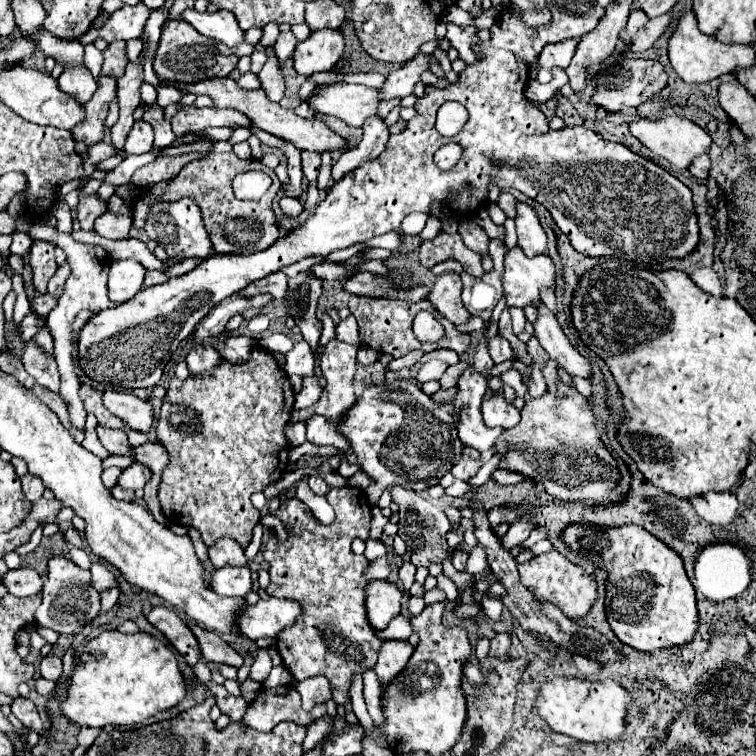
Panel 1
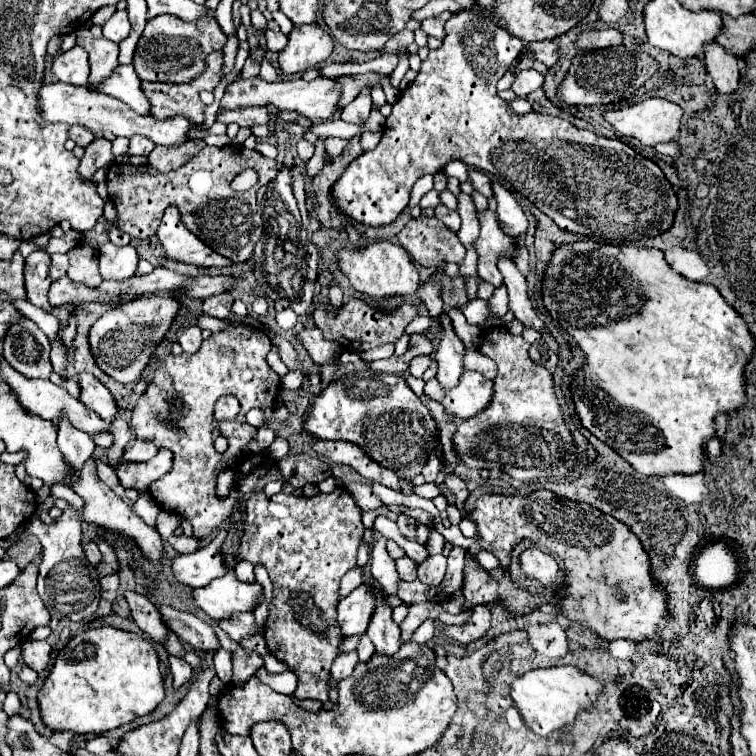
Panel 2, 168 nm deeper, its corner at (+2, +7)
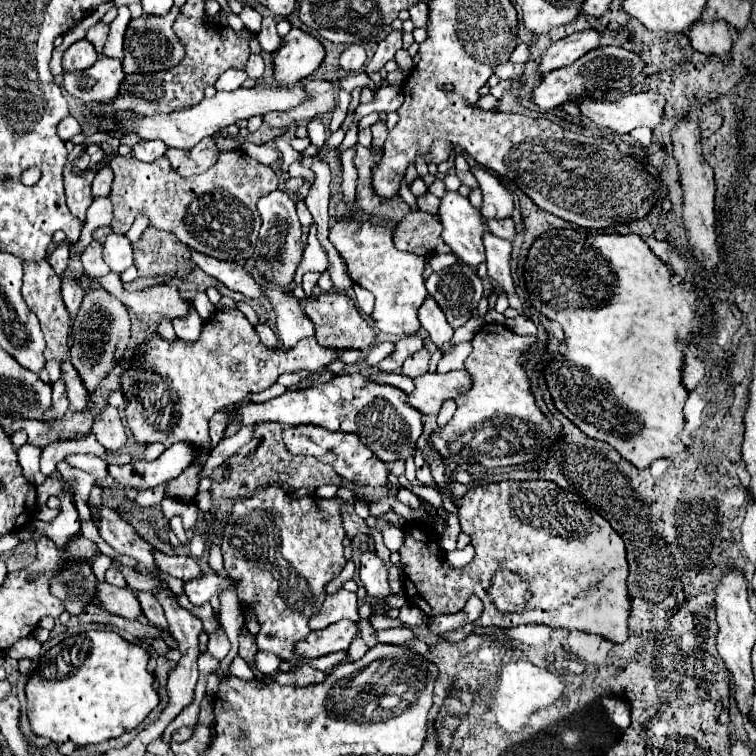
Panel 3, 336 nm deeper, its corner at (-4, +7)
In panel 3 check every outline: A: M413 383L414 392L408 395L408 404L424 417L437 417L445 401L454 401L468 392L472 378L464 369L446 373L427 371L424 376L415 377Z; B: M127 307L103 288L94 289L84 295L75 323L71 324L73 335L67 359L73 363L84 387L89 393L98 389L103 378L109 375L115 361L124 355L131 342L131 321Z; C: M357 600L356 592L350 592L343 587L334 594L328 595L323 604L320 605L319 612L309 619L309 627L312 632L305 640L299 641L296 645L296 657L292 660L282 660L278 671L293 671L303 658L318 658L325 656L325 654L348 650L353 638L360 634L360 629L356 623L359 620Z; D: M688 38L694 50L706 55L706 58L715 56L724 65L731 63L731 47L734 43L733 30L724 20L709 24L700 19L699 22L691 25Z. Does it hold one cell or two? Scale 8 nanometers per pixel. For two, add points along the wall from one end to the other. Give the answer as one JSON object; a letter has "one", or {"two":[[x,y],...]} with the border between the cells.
{"A":"one","B":"one","C":{"two":[[355,623],[350,619],[343,618],[321,629],[314,629],[312,631]]},"D":"one"}

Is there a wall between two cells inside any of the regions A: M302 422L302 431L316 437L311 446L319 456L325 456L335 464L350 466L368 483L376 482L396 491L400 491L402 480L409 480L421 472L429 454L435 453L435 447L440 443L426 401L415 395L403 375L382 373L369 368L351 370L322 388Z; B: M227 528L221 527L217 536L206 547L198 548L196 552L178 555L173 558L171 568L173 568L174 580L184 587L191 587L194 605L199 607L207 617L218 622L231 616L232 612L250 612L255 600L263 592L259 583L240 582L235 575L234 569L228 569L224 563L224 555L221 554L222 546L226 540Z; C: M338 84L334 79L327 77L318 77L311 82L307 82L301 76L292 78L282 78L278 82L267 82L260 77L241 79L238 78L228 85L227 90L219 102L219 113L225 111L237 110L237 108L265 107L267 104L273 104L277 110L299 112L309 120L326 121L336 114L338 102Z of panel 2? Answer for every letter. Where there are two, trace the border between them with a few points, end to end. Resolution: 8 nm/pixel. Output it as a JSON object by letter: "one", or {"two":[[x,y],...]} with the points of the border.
{"A":{"two":[[316,439],[345,439],[356,443],[371,458],[393,471],[400,481]]},"B":{"two":[[228,569],[222,575],[193,589]]},"C":"one"}

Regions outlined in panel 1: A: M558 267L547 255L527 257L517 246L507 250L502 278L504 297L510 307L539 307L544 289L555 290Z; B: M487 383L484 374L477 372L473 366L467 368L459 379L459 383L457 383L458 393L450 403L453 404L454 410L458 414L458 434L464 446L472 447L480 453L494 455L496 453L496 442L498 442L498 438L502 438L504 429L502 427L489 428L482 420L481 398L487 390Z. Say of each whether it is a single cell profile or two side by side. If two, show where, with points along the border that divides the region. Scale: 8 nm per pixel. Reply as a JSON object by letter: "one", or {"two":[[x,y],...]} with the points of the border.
{"A":"one","B":"one"}

